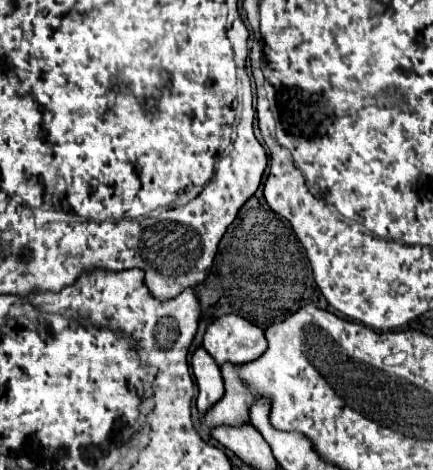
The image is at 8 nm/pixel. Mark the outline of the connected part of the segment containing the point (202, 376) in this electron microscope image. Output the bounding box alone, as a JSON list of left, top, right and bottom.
[192,347,224,413]

